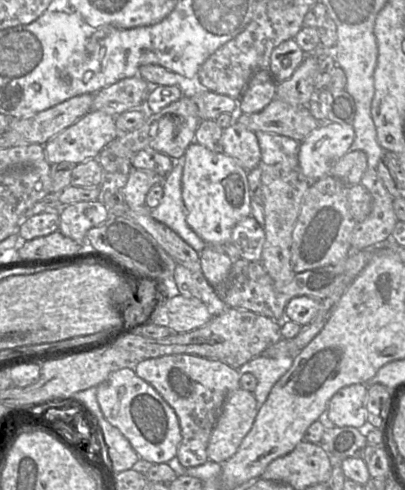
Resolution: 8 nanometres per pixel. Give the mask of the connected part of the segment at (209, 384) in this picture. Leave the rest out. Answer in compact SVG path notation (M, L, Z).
M174 354L142 360L135 367L135 373L155 388L178 417L181 442L176 456L179 465L187 469L207 462L206 450L212 429L226 400L240 388L238 369L216 359Z

